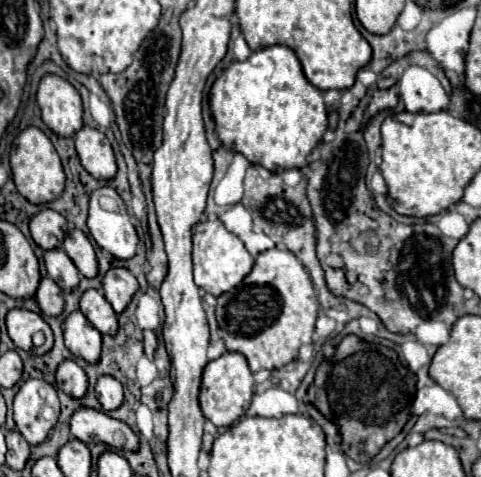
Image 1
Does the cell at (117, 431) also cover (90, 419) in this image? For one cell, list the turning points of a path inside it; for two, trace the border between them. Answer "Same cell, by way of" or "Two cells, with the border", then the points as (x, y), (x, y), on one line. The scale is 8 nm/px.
Same cell, by way of (105, 425)

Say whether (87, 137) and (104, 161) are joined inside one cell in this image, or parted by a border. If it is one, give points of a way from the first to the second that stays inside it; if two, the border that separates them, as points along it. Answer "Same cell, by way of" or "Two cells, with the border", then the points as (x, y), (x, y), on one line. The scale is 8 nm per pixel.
Same cell, by way of (92, 150)

